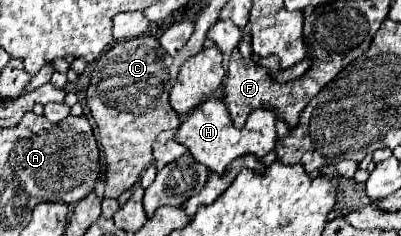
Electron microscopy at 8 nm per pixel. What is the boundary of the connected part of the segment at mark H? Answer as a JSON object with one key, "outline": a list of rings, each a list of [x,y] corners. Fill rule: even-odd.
{"outline":[[[208,97],[200,107],[196,107],[196,111],[192,111],[184,121],[182,125],[178,127],[176,131],[176,139],[178,143],[182,143],[190,153],[192,157],[206,165],[210,171],[216,171],[216,173],[224,173],[224,169],[240,155],[256,155],[258,159],[264,157],[266,153],[270,153],[274,147],[276,147],[276,131],[274,131],[274,121],[276,121],[276,115],[272,111],[266,111],[266,109],[256,109],[252,111],[252,115],[248,117],[246,121],[246,127],[244,129],[236,129],[232,125],[232,119],[230,119],[230,113],[224,105],[224,101],[216,99],[216,97]]]}

